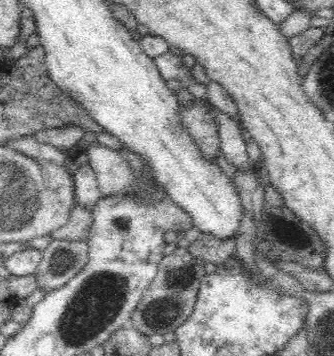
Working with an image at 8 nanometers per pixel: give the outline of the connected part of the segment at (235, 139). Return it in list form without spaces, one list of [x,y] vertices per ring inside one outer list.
[[[217,111],[217,127],[219,127],[219,137],[221,137],[221,153],[223,157],[237,169],[237,171],[247,171],[253,167],[249,155],[247,155],[247,143],[241,137],[243,127],[239,121],[233,121],[233,117],[223,115]]]

